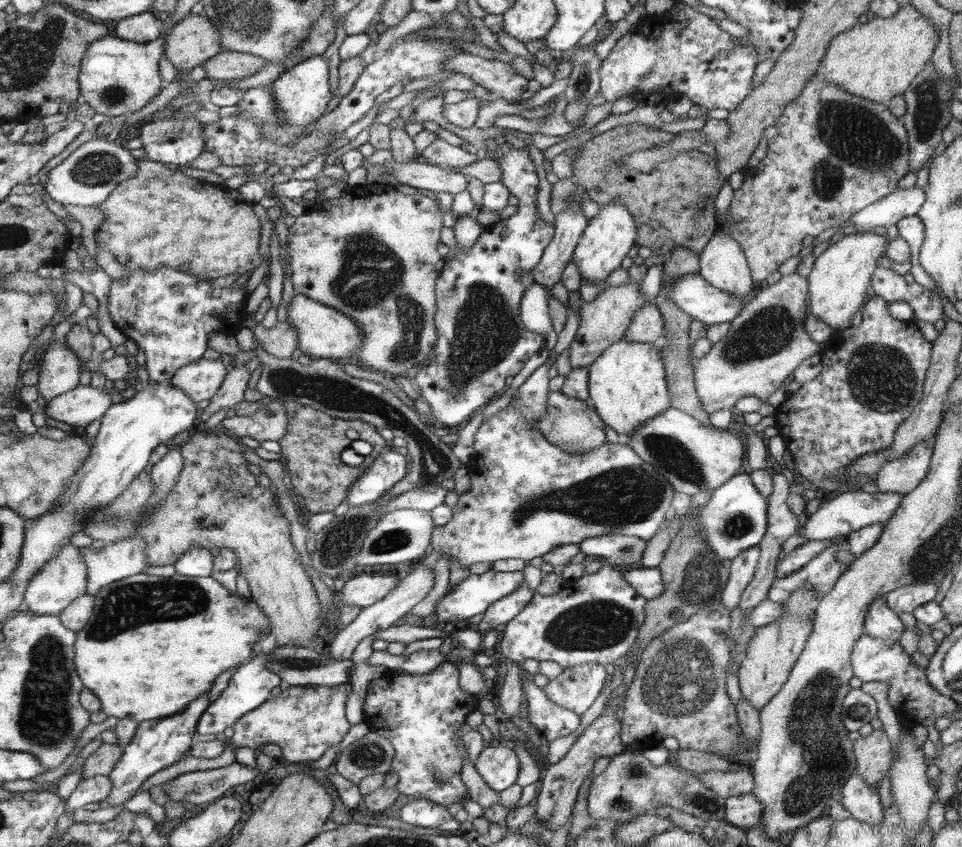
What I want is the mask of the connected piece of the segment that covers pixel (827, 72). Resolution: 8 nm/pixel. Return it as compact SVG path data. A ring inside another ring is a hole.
M909 3L901 6L894 17L863 20L850 31L836 36L817 73L826 83L834 83L846 93L888 104L890 99L902 95L910 87L926 62L930 62L938 44L938 31Z

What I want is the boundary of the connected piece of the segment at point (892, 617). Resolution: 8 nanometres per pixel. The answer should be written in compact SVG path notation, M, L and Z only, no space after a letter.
M879 596L870 604L864 620L864 632L882 641L899 641L906 630L900 617L888 608L885 596Z

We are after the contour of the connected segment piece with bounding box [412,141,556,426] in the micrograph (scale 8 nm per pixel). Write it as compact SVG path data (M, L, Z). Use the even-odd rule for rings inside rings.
M502 143L497 146L498 158L496 163L502 169L501 181L506 188L518 197L518 211L506 220L499 220L490 228L486 228L467 252L458 253L454 259L446 261L445 268L436 279L436 314L435 325L440 335L435 344L434 355L429 364L423 366L412 378L413 385L421 399L432 409L432 419L446 426L456 426L476 412L476 408L496 399L496 392L506 386L506 378L515 376L522 370L524 362L532 354L544 348L542 335L536 335L525 329L520 318L520 301L529 286L535 283L532 270L536 268L544 256L549 242L556 236L552 225L544 223L538 214L535 201L537 200L538 174L532 163L528 150L516 150L512 144ZM521 268L530 271L522 277L516 275Z

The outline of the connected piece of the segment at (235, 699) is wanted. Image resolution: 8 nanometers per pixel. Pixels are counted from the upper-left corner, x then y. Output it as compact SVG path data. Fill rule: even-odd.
M261 653L252 657L244 664L240 665L229 681L227 688L221 692L220 696L209 704L209 708L202 714L201 720L197 724L197 732L200 734L220 734L228 726L233 726L239 718L242 718L248 712L252 712L261 704L264 704L272 695L272 690L282 684L282 679L278 674L266 668L265 662L269 654Z

